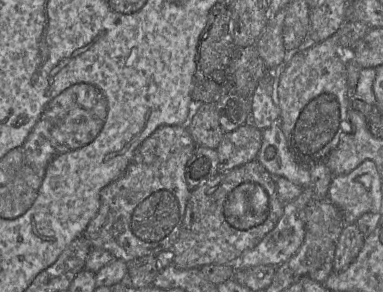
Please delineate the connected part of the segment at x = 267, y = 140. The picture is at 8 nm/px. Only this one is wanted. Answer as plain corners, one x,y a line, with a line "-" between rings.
280,115
268,128
262,130
257,160
275,178
310,175
310,168
299,165
293,158
281,128

